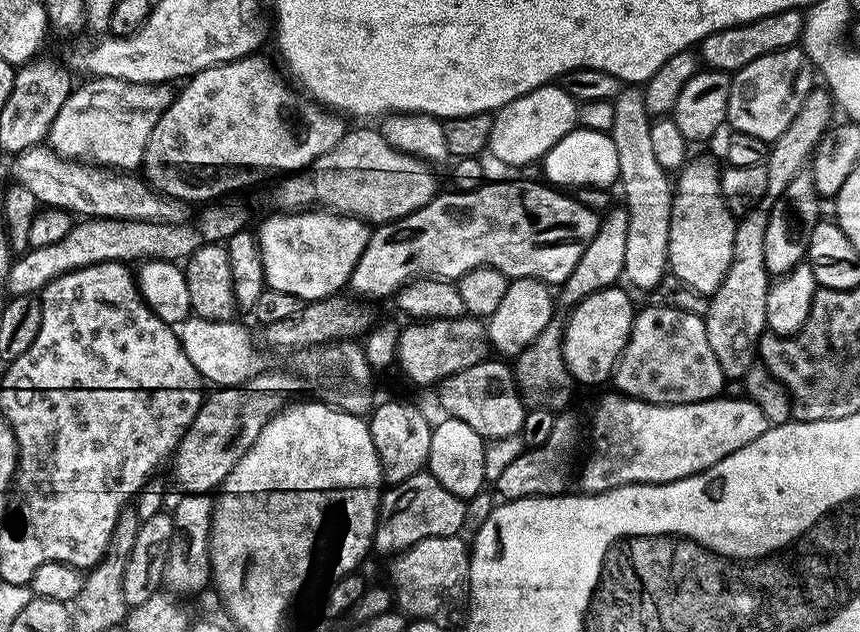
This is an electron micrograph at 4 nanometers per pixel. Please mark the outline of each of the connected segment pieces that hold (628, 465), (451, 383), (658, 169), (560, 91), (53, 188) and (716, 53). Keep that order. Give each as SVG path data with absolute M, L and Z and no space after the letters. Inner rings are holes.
M608 390L608 393L592 408L592 425L588 428L588 444L592 449L589 450L588 457L585 458L584 465L580 468L579 491L587 494L589 492L614 490L618 486L626 486L627 484L669 484L675 480L704 472L710 466L722 462L722 458L734 454L734 450L742 450L742 446L750 446L750 442L754 442L754 438L761 436L770 427L766 414L762 414L762 410L758 410L758 406L754 406L752 400L747 398L735 400L734 397L728 395L721 394L715 400L703 400L702 402L690 402L689 404L651 404L650 402L642 402L633 396L623 396L621 392L615 390Z
M485 358L481 364L470 366L458 374L440 381L440 408L445 417L461 420L485 441L519 436L526 405L516 386L513 369L500 358Z
M624 84L612 101L612 106L614 123L609 136L617 151L618 182L622 186L622 204L628 214L623 279L640 290L652 290L661 282L664 272L666 274L674 188L669 173L661 166L651 149L652 120L645 108L643 87Z
M559 83L543 84L541 88L530 90L530 94L522 94L522 98L514 98L514 102L496 109L487 151L492 152L493 158L504 164L532 164L535 160L536 163L543 161L544 155L565 134L577 127L577 107L577 100L570 98L567 87Z
M44 144L21 152L13 162L13 181L30 191L37 203L45 207L61 208L82 218L120 218L182 225L189 223L196 214L191 201L167 197L137 175L116 173L81 161L66 160Z
M791 8L782 10L778 14L766 14L745 24L711 32L706 39L700 41L698 55L704 68L713 68L719 72L731 74L742 70L746 62L754 62L754 58L762 58L762 54L799 45L803 35L804 12Z

